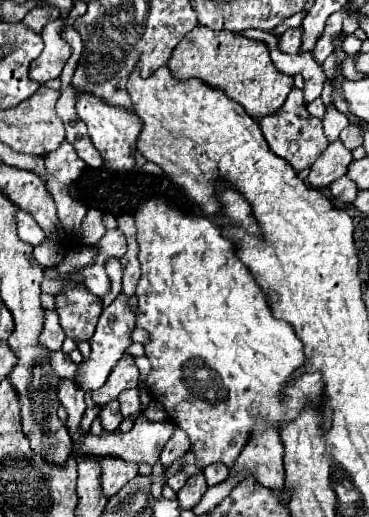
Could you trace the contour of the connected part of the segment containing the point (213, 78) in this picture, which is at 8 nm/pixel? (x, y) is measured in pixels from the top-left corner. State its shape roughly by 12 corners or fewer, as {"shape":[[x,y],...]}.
{"shape":[[200,24],[174,48],[178,80],[222,88],[256,120],[292,76],[268,44]]}

